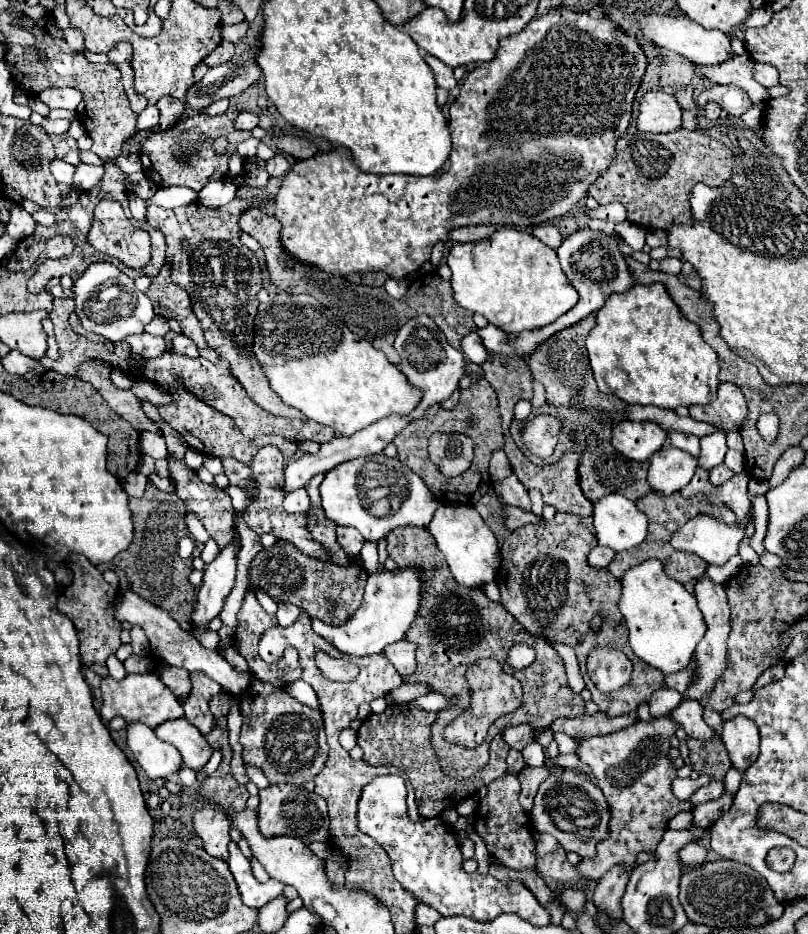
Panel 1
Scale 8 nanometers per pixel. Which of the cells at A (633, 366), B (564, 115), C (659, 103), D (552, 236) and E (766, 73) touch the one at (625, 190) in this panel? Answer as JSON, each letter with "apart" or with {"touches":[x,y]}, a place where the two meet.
{"A":"apart","B":{"touches":[607,166]},"C":{"touches":[658,132]},"D":"apart","E":"apart"}

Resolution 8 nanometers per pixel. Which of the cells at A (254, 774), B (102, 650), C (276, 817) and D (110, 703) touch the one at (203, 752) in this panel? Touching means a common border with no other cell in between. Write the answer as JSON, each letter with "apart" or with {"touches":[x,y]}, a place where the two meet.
{"A":"apart","B":"apart","C":"apart","D":{"touches":[168,721]}}

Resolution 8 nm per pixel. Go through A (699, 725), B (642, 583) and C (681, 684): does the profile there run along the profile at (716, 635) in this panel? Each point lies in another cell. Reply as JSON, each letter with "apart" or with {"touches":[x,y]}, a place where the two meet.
{"A":{"touches":[691,699]},"B":{"touches":[705,623]},"C":{"touches":[691,678]}}

